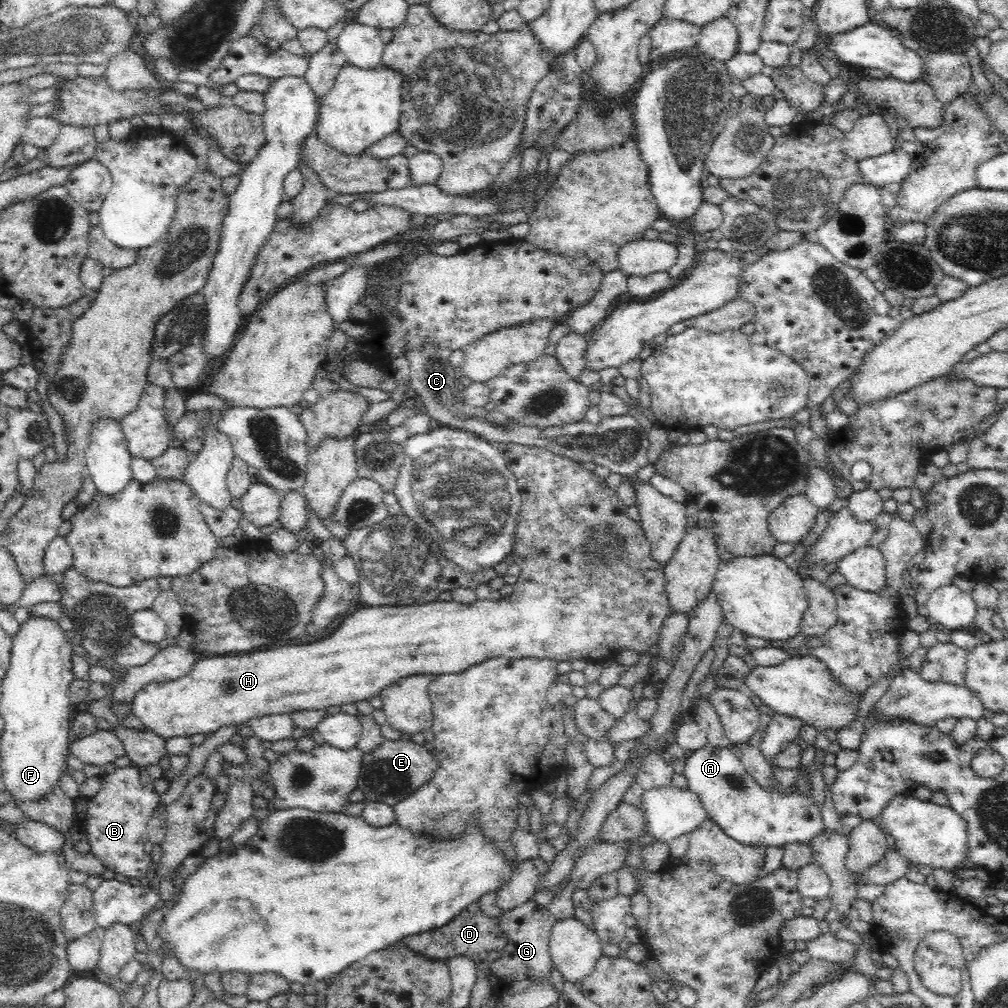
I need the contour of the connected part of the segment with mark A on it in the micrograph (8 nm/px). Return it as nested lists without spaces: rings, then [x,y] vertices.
[[[706,743],[704,748],[699,748],[692,752],[692,755],[685,760],[683,775],[686,777],[687,786],[694,791],[700,801],[704,803],[706,818],[718,824],[718,827],[730,836],[730,838],[744,845],[766,845],[775,847],[786,845],[787,843],[808,844],[816,836],[824,832],[824,823],[820,809],[816,805],[816,800],[812,793],[802,795],[802,793],[789,793],[787,795],[779,792],[768,792],[764,790],[747,772],[734,755],[732,750],[720,748]]]

